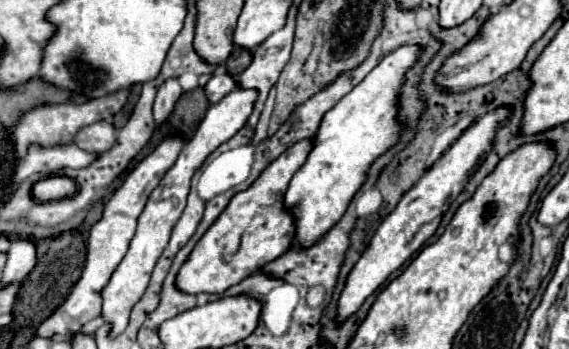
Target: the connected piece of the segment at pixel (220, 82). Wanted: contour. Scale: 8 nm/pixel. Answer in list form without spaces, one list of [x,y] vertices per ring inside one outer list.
[[[220,68],[220,70],[214,72],[212,80],[204,86],[204,90],[206,90],[206,94],[208,94],[208,100],[210,100],[212,104],[216,104],[216,102],[220,102],[226,94],[230,94],[236,86],[238,86],[236,78],[230,76],[224,68]]]

